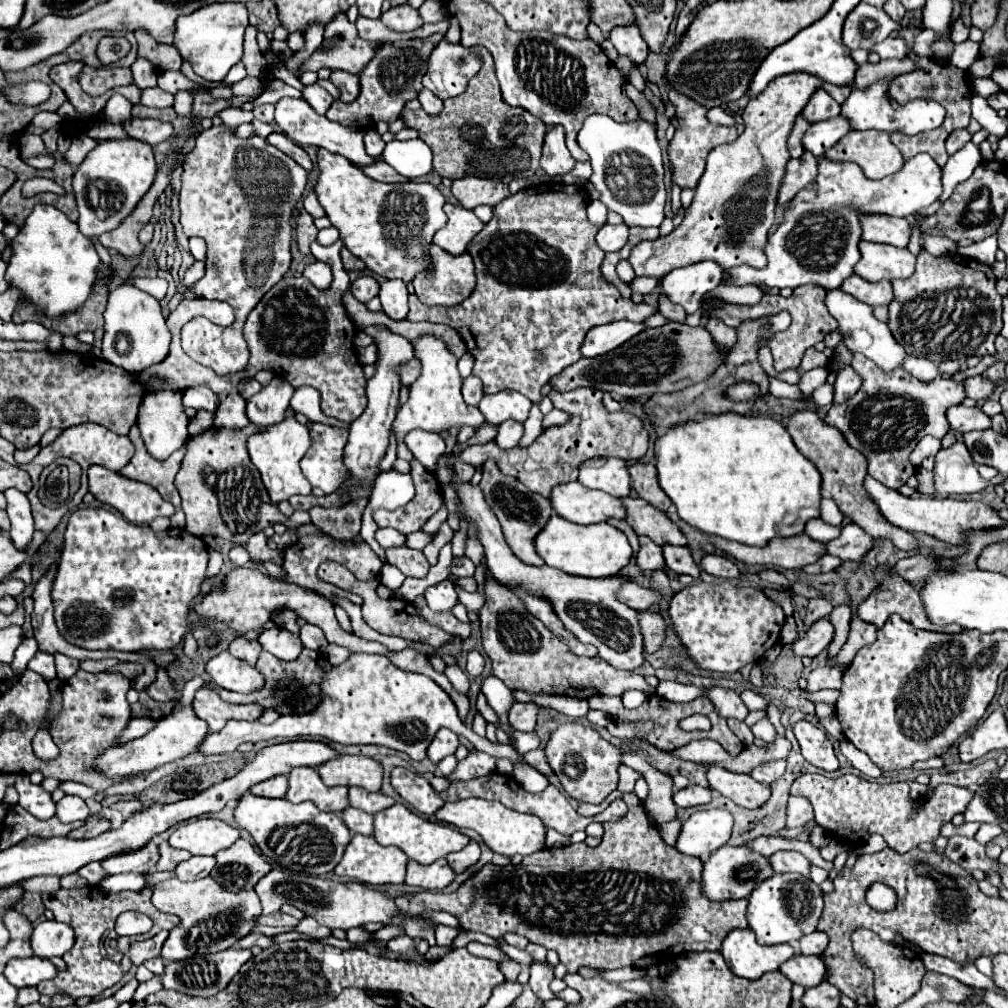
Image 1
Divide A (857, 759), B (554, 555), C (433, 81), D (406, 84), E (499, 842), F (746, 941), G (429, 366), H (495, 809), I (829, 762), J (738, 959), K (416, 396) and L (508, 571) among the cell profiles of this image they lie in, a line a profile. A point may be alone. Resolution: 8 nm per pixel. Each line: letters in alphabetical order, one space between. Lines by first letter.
A
B
C
D
E H
F J
G K
I
L

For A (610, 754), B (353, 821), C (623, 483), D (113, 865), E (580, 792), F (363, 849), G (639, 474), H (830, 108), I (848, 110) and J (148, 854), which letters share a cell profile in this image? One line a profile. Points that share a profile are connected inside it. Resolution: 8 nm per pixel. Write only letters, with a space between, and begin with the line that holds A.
A E
B
C
D J
F
G
H
I

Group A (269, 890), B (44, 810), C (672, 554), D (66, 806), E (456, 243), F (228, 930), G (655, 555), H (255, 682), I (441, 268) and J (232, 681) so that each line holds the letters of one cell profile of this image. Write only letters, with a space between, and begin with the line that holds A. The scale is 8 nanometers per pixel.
A
B
C
D
E
F
G
H J
I

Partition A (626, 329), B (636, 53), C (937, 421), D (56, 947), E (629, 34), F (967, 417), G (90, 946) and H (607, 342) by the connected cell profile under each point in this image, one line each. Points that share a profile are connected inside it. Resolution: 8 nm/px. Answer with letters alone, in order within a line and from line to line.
A H
B E
C
D
F
G

